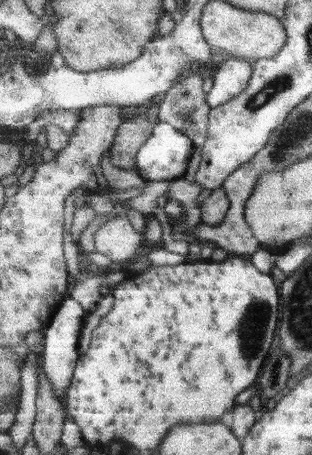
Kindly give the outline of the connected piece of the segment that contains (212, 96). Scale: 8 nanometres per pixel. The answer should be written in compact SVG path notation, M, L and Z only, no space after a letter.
M227 54L218 69L212 72L214 80L212 89L207 93L207 103L211 108L218 108L233 100L235 96L242 94L248 88L253 77L253 63L242 61Z

